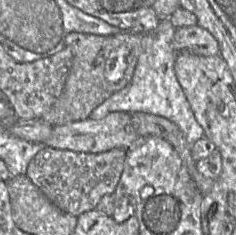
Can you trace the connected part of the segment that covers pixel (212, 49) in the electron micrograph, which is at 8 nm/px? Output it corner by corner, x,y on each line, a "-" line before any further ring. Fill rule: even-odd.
198,25
176,28
172,48
175,53
186,51
200,56
214,56
220,52
218,41

